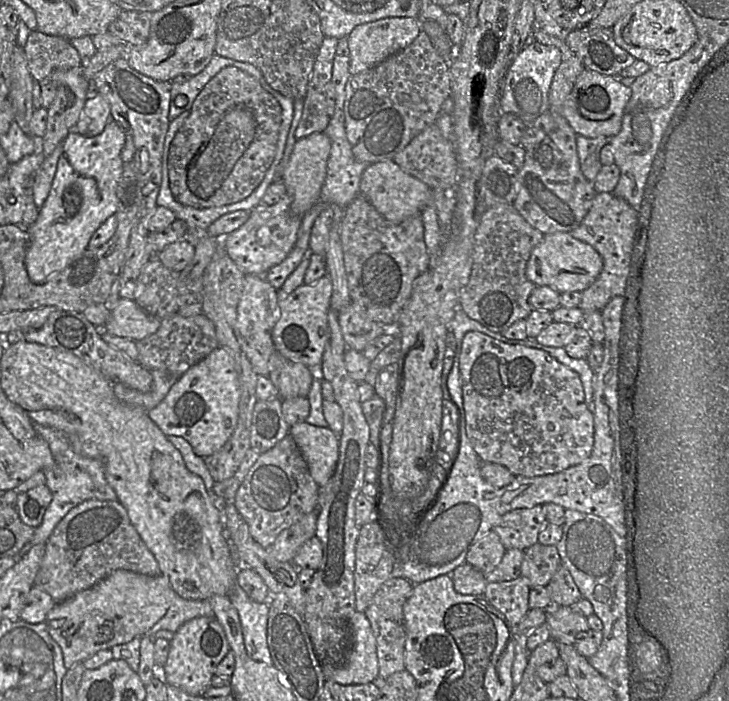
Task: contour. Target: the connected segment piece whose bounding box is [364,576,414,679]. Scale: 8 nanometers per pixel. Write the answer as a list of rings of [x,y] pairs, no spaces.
[[[394,576],[378,589],[369,606],[364,611],[376,639],[379,677],[387,679],[396,672],[405,670],[406,628],[403,606],[410,597],[414,584],[402,576]]]

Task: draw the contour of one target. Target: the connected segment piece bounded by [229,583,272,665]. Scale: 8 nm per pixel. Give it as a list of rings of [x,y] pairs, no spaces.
[[[237,583],[229,598],[239,615],[247,655],[255,661],[272,665],[267,644],[268,604],[251,599]]]

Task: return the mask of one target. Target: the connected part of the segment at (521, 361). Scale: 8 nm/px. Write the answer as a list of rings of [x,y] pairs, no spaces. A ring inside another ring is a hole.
[[[470,331],[461,342],[459,371],[466,435],[483,462],[505,466],[515,476],[554,474],[580,464],[592,453],[594,416],[579,376],[547,352]]]

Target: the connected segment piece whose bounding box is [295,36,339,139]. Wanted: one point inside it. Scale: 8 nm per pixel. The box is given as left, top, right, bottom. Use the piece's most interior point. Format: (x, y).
(319, 107)

